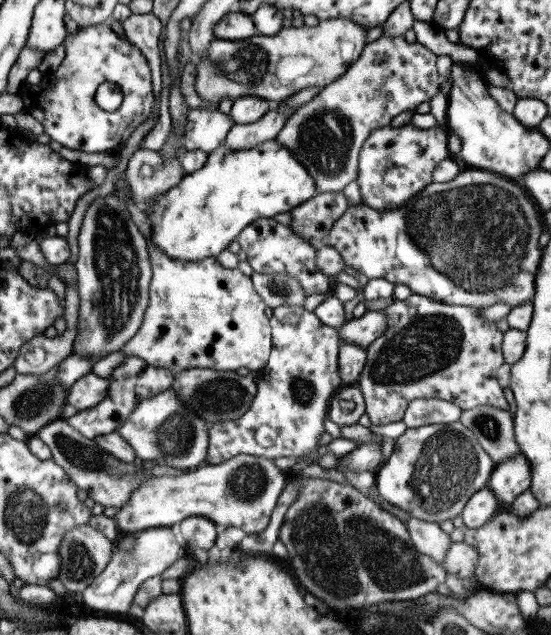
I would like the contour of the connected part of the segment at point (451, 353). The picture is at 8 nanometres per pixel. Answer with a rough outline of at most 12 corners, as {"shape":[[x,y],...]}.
{"shape":[[394,299],[354,383],[378,426],[416,398],[508,410],[480,310]]}

